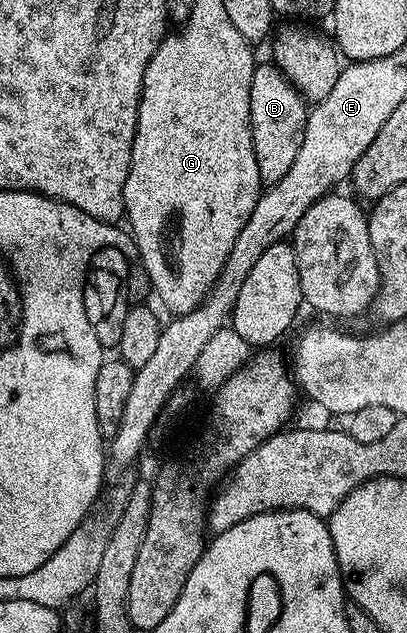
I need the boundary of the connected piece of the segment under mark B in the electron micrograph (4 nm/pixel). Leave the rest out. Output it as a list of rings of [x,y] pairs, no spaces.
[[[258,62],[251,77],[251,101],[249,102],[249,124],[255,149],[255,161],[259,165],[262,184],[272,185],[287,177],[287,169],[295,162],[295,156],[303,145],[307,103],[293,87],[288,77],[272,62]]]

